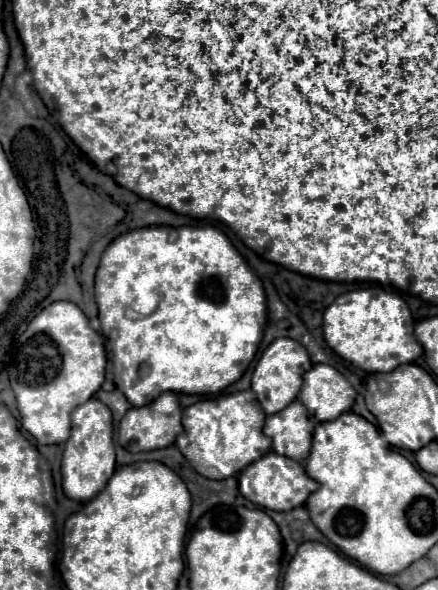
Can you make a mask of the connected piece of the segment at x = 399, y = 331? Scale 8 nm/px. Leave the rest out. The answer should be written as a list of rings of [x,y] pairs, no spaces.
[[[380,287],[348,291],[324,313],[324,339],[348,363],[368,371],[394,371],[402,363],[412,363],[422,355],[422,345],[414,339],[414,321],[408,303]]]

